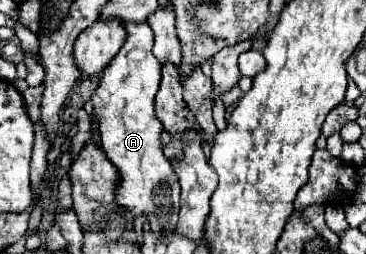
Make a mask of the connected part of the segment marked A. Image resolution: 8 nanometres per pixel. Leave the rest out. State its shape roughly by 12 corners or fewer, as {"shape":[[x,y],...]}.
{"shape":[[148,22],[92,100],[120,172],[116,202],[164,236],[180,212],[154,96],[160,62]]}

